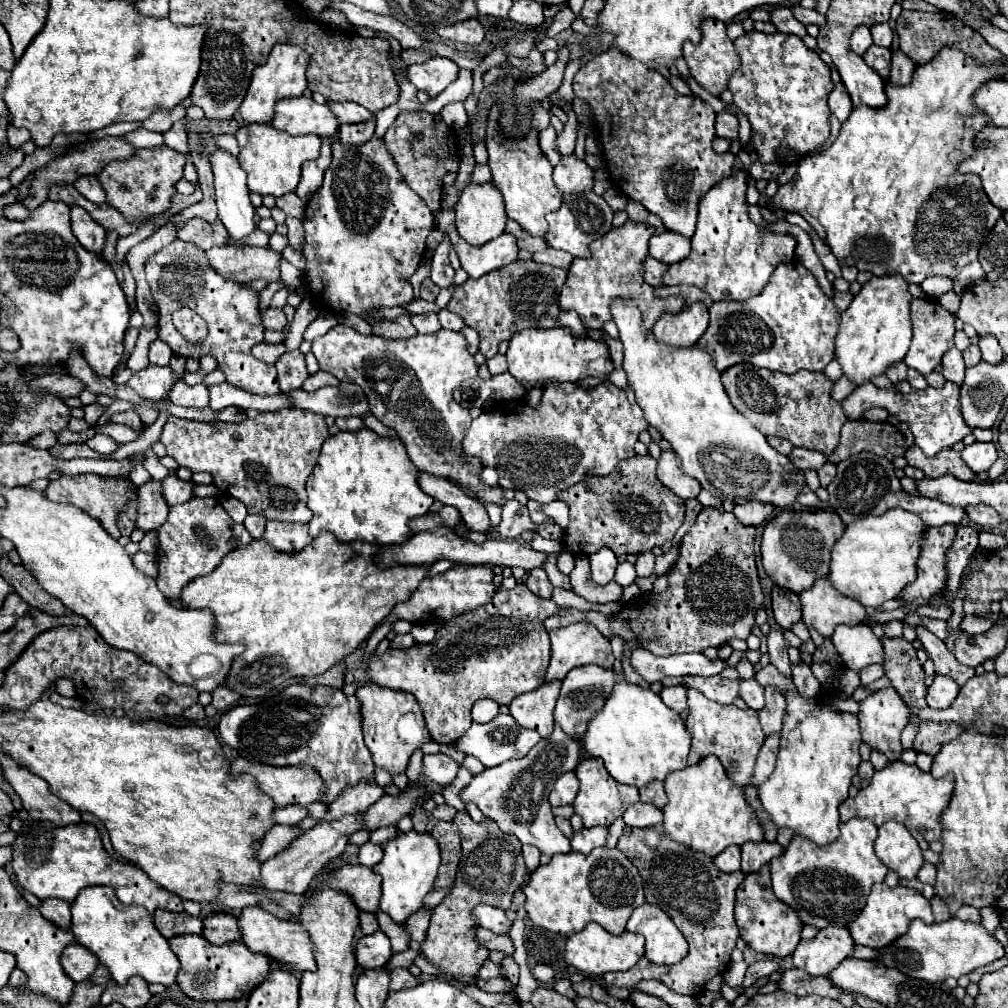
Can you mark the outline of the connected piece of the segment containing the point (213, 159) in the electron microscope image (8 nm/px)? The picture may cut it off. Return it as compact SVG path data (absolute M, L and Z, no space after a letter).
M216 149L210 155L210 163L212 163L212 173L214 173L214 185L216 185L216 203L218 203L218 217L222 219L224 227L228 229L230 237L234 241L244 239L246 235L250 235L256 225L254 225L254 207L250 203L248 197L248 187L246 187L246 175L238 165L238 159L232 157L228 151L224 149Z

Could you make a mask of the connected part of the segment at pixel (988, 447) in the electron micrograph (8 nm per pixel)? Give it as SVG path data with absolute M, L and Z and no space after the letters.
M978 441L964 447L964 451L960 455L974 473L988 471L992 467L992 463L998 459L994 443L978 443Z

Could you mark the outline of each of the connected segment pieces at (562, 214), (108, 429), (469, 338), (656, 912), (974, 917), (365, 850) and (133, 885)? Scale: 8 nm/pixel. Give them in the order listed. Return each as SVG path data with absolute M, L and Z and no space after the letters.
M594 191L590 193L574 193L574 195L564 195L562 197L562 205L558 211L552 211L546 215L548 221L548 229L546 229L546 243L554 249L562 249L568 251L572 257L580 257L580 259L588 259L590 249L588 245L606 235L612 229L612 215L614 211L608 207L608 203L596 195Z
M109 422L101 427L97 427L97 432L107 434L117 443L124 444L135 440L135 432L137 431L126 425Z
M462 327L460 333L464 335L464 339L466 339L466 343L468 343L468 353L474 355L474 353L478 351L478 335L476 335L476 331L472 331L470 327Z
M644 903L640 907L636 907L628 919L628 931L632 933L640 933L646 937L646 957L652 961L652 963L658 963L658 965L672 965L672 963L678 963L686 957L688 953L688 941L684 939L684 935L680 933L680 929L674 927L672 919L656 905L650 905L650 903Z
M966 905L966 907L958 909L958 911L956 911L956 917L958 917L958 919L962 919L962 921L980 923L980 911L978 911L978 909L974 909L974 907L970 907L970 905Z
M364 843L360 847L360 853L358 853L358 861L366 867L374 867L376 863L380 863L382 859L382 847L380 845L374 845L374 843Z
M38 821L36 825L24 829L12 843L12 869L20 887L32 891L38 899L58 897L72 903L82 887L108 885L116 889L118 899L126 905L136 903L146 907L150 913L154 913L154 909L176 913L184 911L182 899L178 895L164 891L164 887L154 883L136 865L112 859L102 845L100 831L92 823L56 827L50 821Z

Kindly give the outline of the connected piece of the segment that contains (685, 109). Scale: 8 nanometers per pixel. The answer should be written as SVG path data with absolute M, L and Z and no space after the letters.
M612 45L606 55L602 53L594 57L586 67L576 73L574 95L578 99L584 99L592 107L612 185L628 199L642 203L650 213L658 215L668 231L692 237L700 197L720 179L728 177L736 163L731 153L716 155L712 148L713 139L716 137L716 113L712 105L704 103L700 97L694 95L676 93L668 79L664 79L658 71L652 71L640 61L626 57L616 45Z

